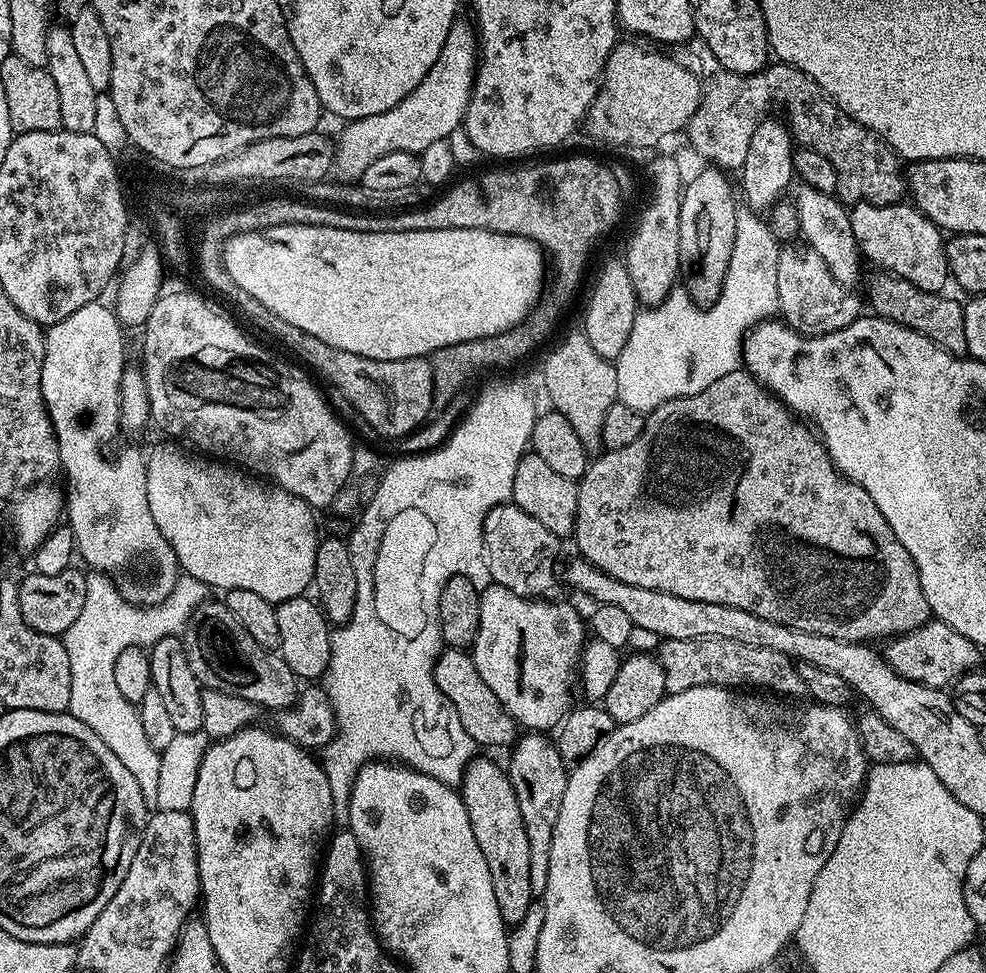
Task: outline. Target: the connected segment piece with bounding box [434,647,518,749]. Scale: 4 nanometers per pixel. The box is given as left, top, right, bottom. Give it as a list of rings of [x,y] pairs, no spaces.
[[[445,647],[434,662],[434,682],[438,690],[442,690],[444,697],[452,703],[458,718],[462,718],[466,734],[470,734],[477,746],[484,747],[485,744],[488,748],[507,749],[515,745],[518,739],[516,719],[506,710],[506,706],[502,706],[502,702],[498,702],[494,690],[486,686],[482,674],[478,674],[478,666],[474,666],[471,651]]]

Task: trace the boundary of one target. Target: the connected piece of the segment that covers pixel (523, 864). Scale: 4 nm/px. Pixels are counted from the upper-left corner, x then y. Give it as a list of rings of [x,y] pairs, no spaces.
[[[474,758],[468,763],[464,779],[458,785],[458,791],[464,800],[466,814],[470,814],[474,838],[478,838],[478,846],[486,858],[486,866],[490,866],[490,882],[494,882],[494,898],[498,901],[498,914],[502,914],[505,925],[515,926],[522,922],[534,901],[530,890],[530,842],[526,842],[526,826],[522,822],[522,810],[518,810],[518,798],[514,794],[514,786],[507,771],[501,765],[499,768],[492,760],[480,759]]]

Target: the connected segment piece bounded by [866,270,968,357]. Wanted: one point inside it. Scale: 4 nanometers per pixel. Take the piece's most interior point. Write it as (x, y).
(935, 315)

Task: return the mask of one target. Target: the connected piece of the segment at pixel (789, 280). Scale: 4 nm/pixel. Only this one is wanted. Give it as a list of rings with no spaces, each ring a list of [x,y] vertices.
[[[788,242],[781,247],[778,254],[778,312],[784,323],[801,336],[821,336],[850,326],[850,322],[862,315],[862,300],[856,294],[830,274],[830,266],[826,266],[821,256],[814,254],[807,244]]]

